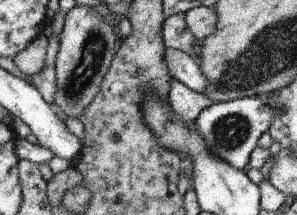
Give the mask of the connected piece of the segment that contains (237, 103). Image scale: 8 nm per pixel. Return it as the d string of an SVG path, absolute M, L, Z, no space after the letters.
M242 97L206 107L194 121L195 133L204 143L206 150L228 166L245 170L259 137L268 130L272 118L277 115L277 106L269 105L266 102L267 97Z

